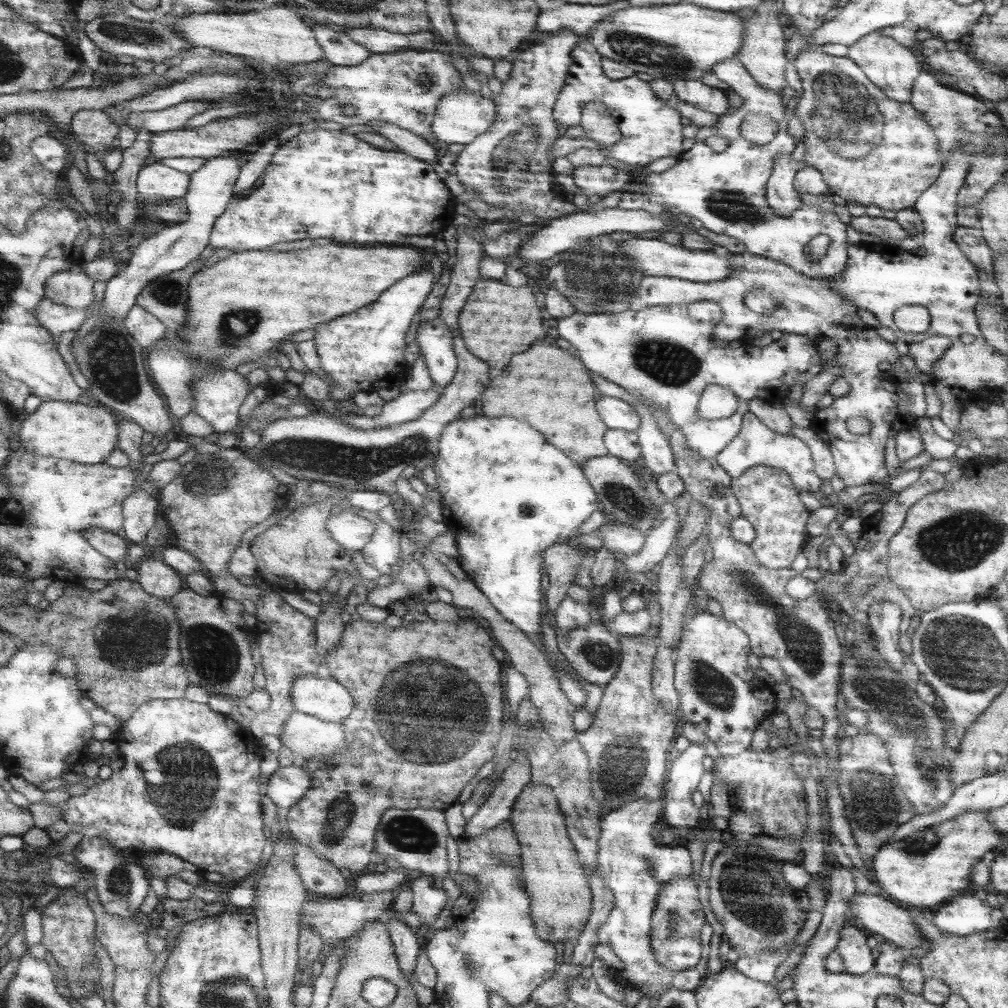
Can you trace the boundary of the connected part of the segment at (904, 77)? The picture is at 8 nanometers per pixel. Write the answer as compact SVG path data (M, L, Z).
M879 30L862 36L848 46L846 58L855 63L867 80L881 90L885 96L903 103L910 101L913 81L922 72L921 60L917 54L912 53L907 47L897 44L891 38L887 38Z

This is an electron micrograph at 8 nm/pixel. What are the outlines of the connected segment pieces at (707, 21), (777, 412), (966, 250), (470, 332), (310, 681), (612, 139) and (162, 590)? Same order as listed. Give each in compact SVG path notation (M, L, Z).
M669 4L669 6L641 6L641 8L625 8L612 14L592 28L585 39L595 47L598 54L605 59L613 60L635 73L645 73L651 78L663 78L667 82L675 79L700 80L701 76L710 72L715 64L734 58L737 55L744 33L744 20L730 12L711 10L693 6L693 4Z
M753 398L747 401L747 412L755 416L765 428L769 428L775 434L791 436L791 423L783 406L775 401L763 401L761 398Z
M958 226L953 233L954 241L959 250L971 261L976 270L985 274L994 274L992 271L992 250L980 235L980 229L963 228Z
M480 278L474 284L468 300L467 308L463 307L459 317L461 332L467 340L467 348L471 348L470 351L479 360L487 360L491 368L505 368L513 354L527 350L529 344L545 336L545 330L541 328L539 308L535 306L533 292L527 286L513 288L512 285L503 284L501 280Z
M304 674L294 683L295 711L325 722L343 722L355 710L354 696L337 680Z
M597 99L582 104L578 125L585 138L606 148L621 141L616 122Z
M147 558L135 564L139 584L148 593L169 600L185 588L185 580L172 566L165 561Z

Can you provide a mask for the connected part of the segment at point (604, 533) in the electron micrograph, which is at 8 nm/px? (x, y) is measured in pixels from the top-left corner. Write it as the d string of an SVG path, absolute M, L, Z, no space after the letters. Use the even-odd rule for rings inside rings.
M604 523L595 533L601 537L601 547L620 558L641 552L646 541L646 533L619 523Z

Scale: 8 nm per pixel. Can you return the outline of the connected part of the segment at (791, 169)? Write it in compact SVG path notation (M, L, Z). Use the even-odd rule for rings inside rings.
M791 154L774 156L772 169L764 186L766 204L771 212L788 215L801 206L798 192L795 192L792 185L799 166L803 166L803 163L793 159Z

